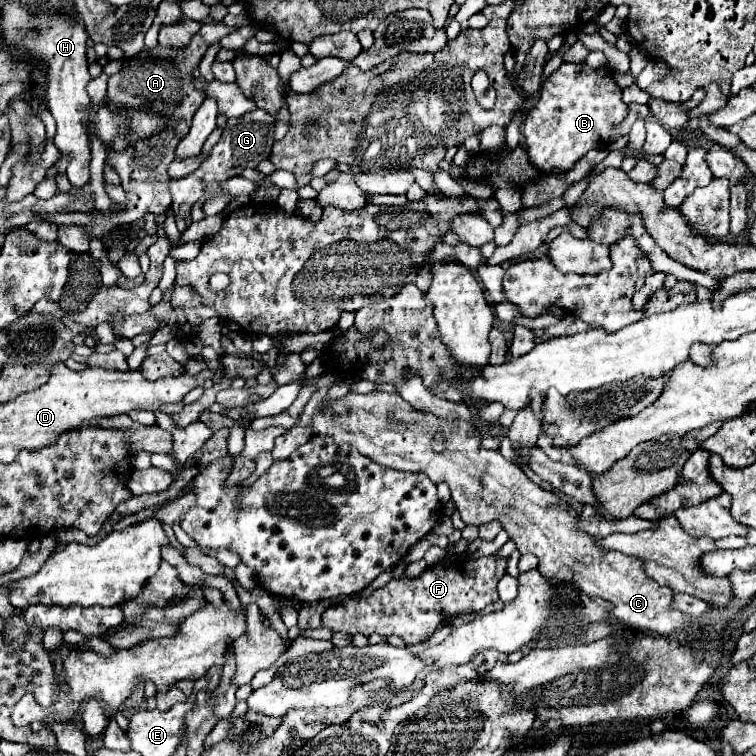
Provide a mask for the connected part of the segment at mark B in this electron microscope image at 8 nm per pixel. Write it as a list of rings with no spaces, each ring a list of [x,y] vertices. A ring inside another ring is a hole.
[[[561,64],[561,68],[547,78],[541,92],[541,100],[523,124],[529,160],[541,172],[553,168],[571,170],[593,146],[607,142],[613,126],[619,126],[629,112],[621,100],[621,88],[607,68],[595,70],[587,64]]]

